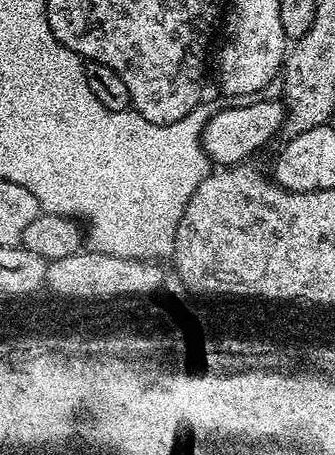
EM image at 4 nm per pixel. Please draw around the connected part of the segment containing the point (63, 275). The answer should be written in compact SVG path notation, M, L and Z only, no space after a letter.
M81 251L74 255L66 255L66 259L49 261L46 285L58 296L69 297L72 303L91 303L101 298L101 294L152 289L160 279L161 272L157 262L134 261L95 251Z

